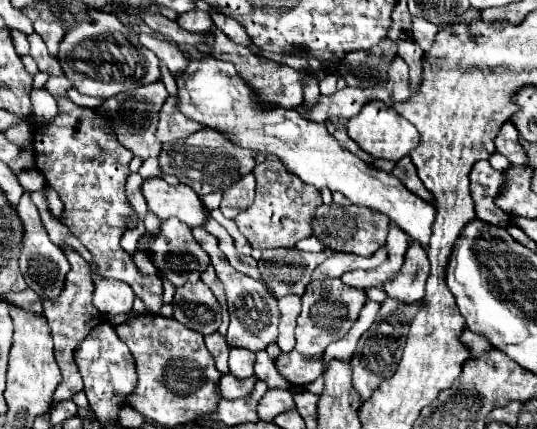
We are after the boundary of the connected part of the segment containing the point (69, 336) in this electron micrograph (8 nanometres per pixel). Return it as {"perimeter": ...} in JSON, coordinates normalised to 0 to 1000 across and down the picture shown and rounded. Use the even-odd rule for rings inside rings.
{"perimeter":[[[117,580],[128,613],[132,613],[132,632],[121,650],[121,678],[114,678],[114,697],[106,697],[106,706],[91,706],[91,711],[80,711],[84,716],[84,744],[95,762],[95,781],[99,781],[99,795],[102,795],[102,837],[106,837],[106,851],[114,860],[114,874],[117,874],[117,893],[102,907],[102,921],[99,921],[99,935],[117,935],[117,930],[132,930],[143,911],[155,911],[155,888],[151,888],[151,874],[147,874],[147,860],[138,839],[138,821],[143,804],[169,776],[173,762],[181,762],[184,753],[192,753],[192,734],[188,725],[173,711],[169,692],[173,692],[173,646],[169,646],[169,622],[158,613],[158,604],[151,604],[151,594],[136,580]]]}

